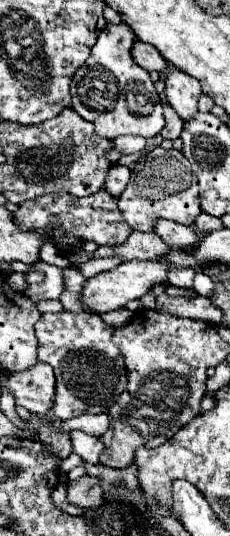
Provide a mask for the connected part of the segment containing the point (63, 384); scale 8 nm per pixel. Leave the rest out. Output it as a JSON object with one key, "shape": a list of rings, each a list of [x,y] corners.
{"shape":[[[58,312],[42,314],[36,322],[38,358],[48,362],[56,374],[56,398],[54,416],[58,420],[70,420],[82,414],[102,414],[116,402],[126,388],[126,366],[120,350],[112,344],[112,328],[92,312]]]}

